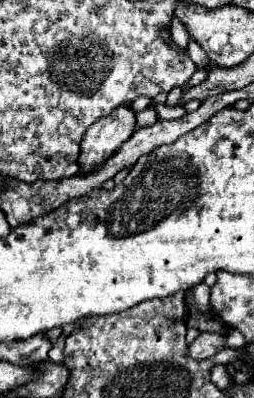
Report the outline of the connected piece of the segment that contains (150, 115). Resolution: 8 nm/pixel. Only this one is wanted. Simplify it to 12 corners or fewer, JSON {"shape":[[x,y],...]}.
{"shape":[[151,106],[137,114],[137,128],[157,122],[157,114]]}

